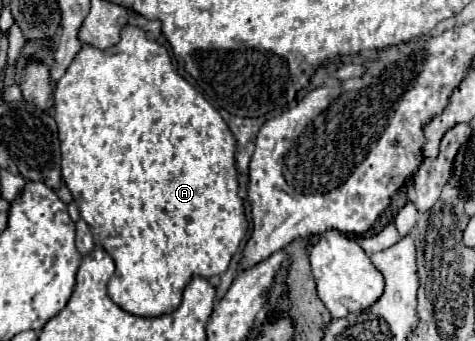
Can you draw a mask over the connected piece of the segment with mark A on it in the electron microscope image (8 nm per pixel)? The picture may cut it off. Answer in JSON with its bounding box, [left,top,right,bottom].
[55,25,247,317]

